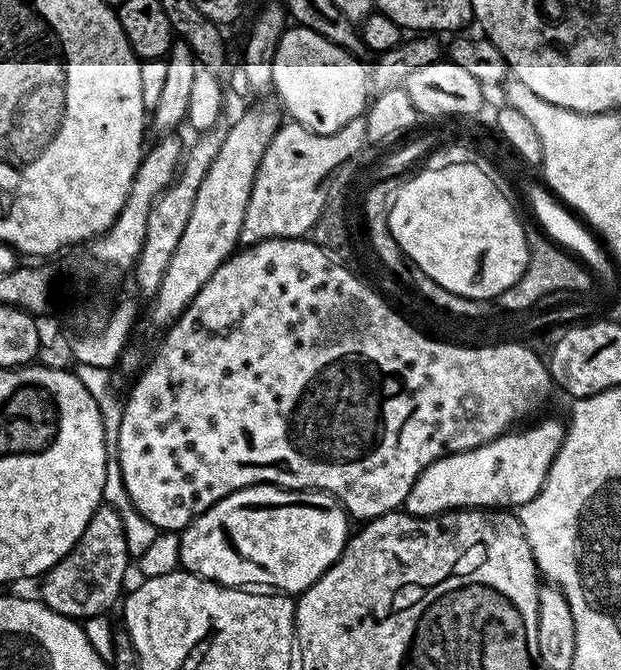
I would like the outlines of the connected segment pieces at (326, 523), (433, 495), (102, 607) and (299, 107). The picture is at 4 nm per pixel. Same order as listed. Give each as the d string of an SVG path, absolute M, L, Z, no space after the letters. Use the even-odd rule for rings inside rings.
M255 484L253 488L243 488L231 492L219 500L201 516L193 516L180 537L180 568L201 576L203 580L213 580L226 588L247 589L259 586L264 590L279 590L284 594L304 592L342 554L344 545L350 539L350 517L344 507L329 492L293 490L278 488L274 484Z
M544 420L525 432L509 430L474 450L441 456L414 482L403 511L427 518L457 510L516 510L539 494L564 441L565 425Z
M101 506L97 508L96 513L90 518L86 530L82 530L82 538L78 538L78 542L74 547L49 572L44 573L39 581L39 584L41 584L38 596L50 610L54 610L63 616L69 616L72 620L83 622L94 615L107 613L109 611L108 607L116 599L116 603L121 599L122 593L125 591L124 579L127 576L128 532L124 529L124 520L114 509Z
M289 27L278 42L272 71L272 88L284 103L283 111L318 136L334 134L346 122L364 116L370 103L370 72L356 60L359 59L353 53L314 34L314 30Z

